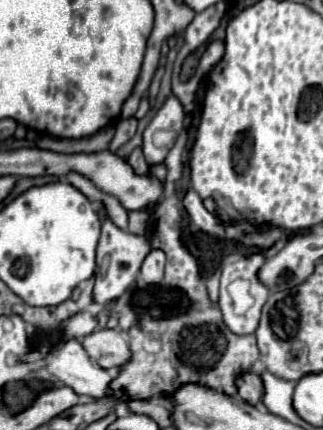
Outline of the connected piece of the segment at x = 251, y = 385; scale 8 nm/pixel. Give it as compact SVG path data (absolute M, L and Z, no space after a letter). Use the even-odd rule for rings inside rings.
M243 371L235 377L235 385L237 385L237 395L251 403L257 405L261 399L261 377L253 371Z

